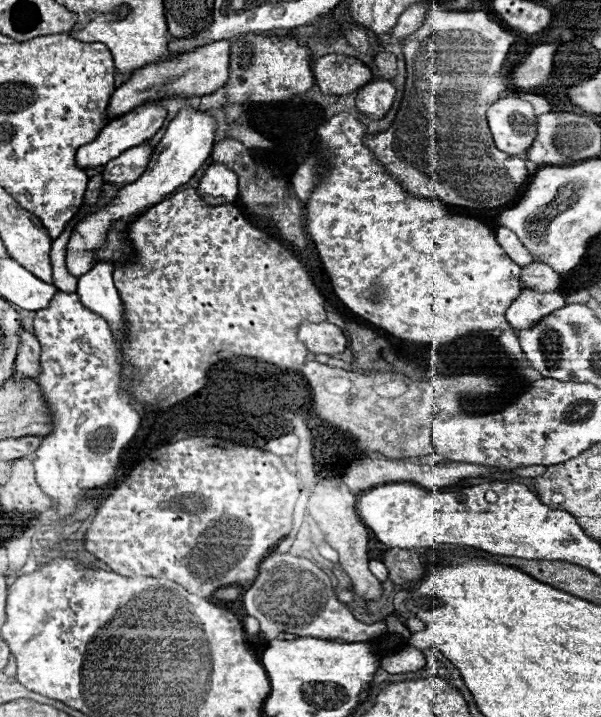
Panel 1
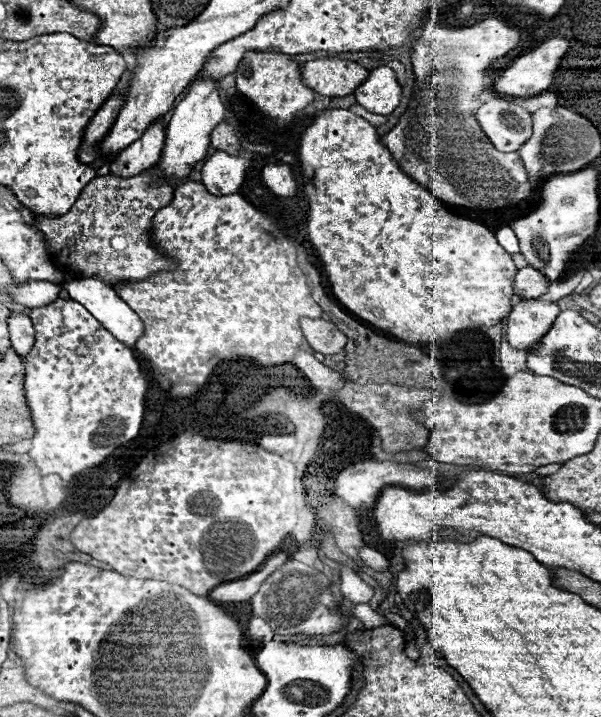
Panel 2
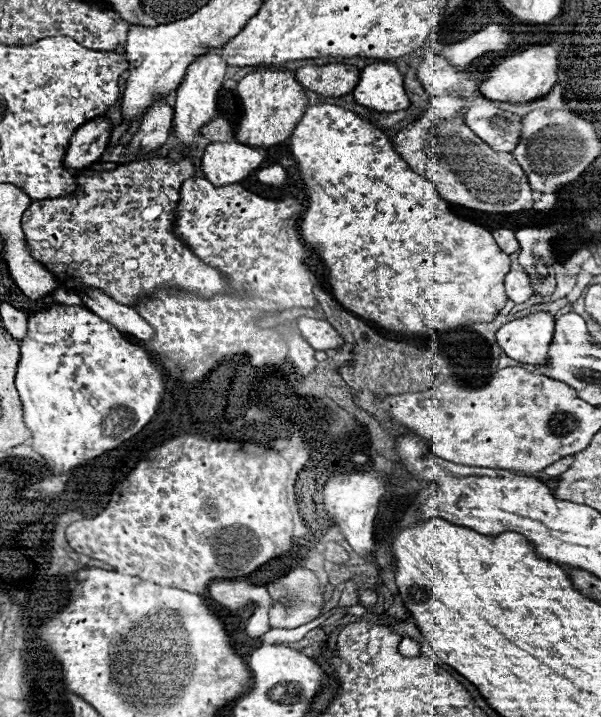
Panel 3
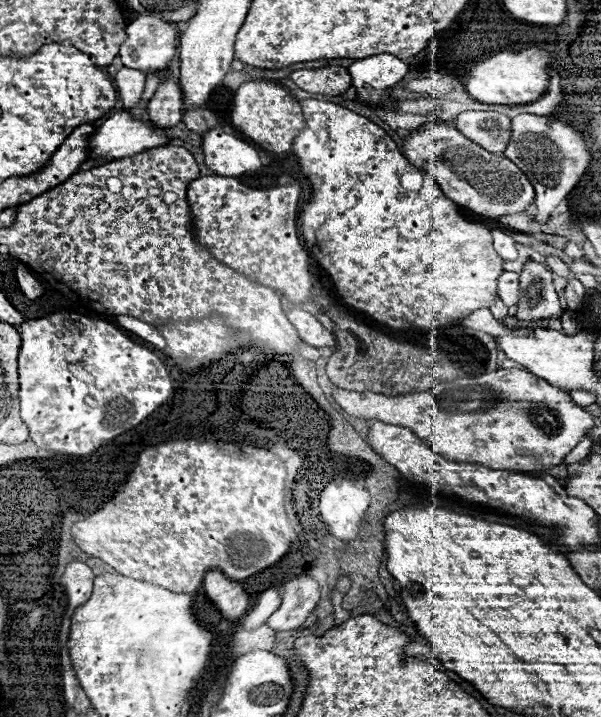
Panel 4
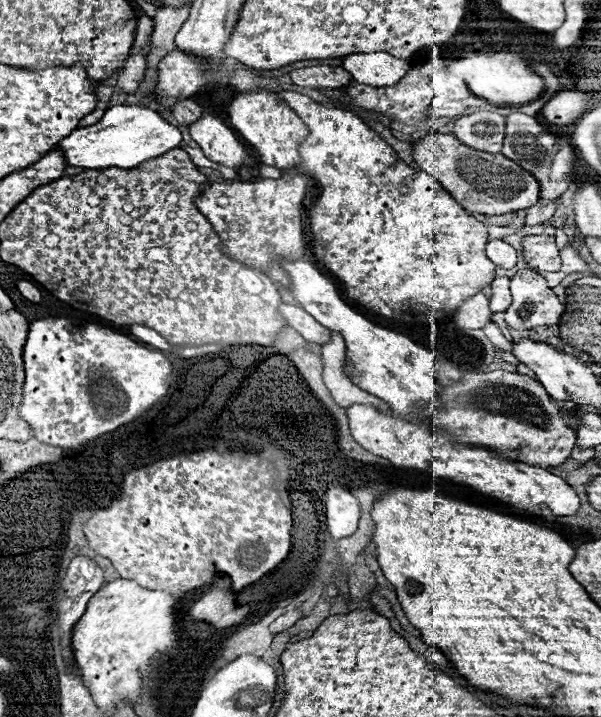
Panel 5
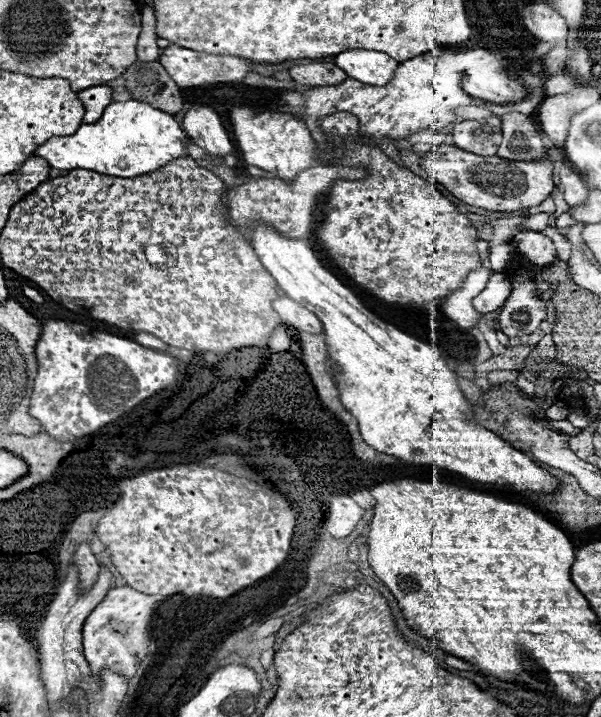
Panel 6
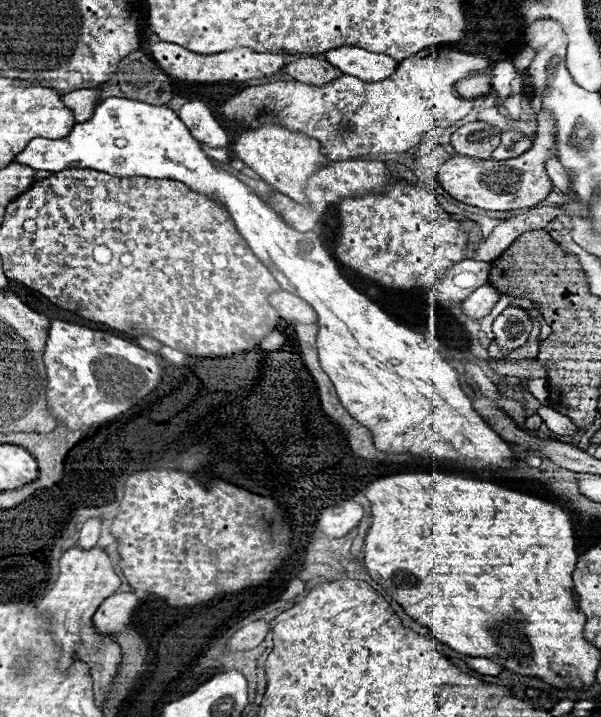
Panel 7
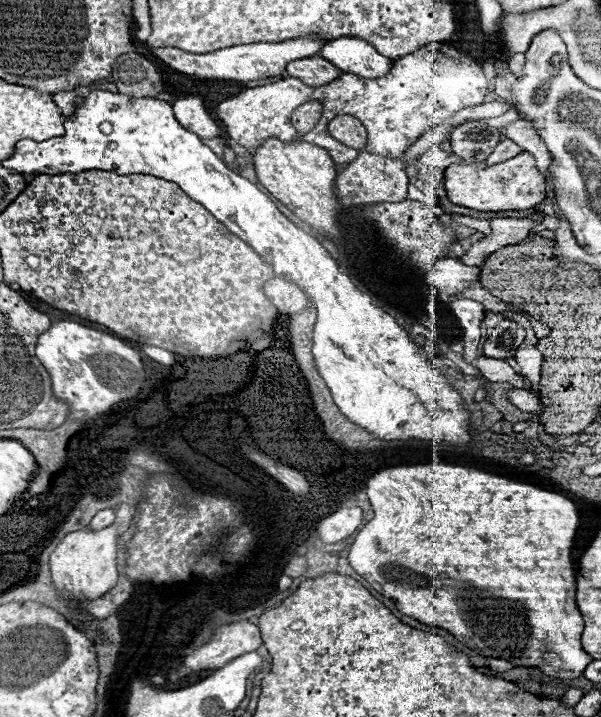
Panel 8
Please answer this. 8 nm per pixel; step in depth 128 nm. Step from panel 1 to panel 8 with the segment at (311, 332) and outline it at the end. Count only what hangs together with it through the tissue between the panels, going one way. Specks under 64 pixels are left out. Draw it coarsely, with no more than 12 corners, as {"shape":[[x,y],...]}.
{"shape":[[284,276],[270,278],[264,292],[282,314],[298,314],[308,296]]}

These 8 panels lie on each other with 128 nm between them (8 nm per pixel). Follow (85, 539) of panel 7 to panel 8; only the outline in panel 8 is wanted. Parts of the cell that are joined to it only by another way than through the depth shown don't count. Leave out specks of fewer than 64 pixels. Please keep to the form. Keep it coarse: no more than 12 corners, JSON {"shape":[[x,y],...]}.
{"shape":[[104,508],[92,518],[92,530],[114,522],[116,510]]}

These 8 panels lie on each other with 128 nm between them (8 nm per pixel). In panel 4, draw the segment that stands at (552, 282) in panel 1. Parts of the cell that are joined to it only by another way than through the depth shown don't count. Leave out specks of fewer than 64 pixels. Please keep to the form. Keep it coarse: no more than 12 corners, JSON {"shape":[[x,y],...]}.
{"shape":[[502,272],[498,298],[506,306],[518,302],[518,274]]}

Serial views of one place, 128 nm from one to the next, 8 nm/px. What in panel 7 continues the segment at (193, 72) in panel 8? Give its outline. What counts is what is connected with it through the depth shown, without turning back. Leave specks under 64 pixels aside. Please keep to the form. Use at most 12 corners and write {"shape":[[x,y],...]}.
{"shape":[[156,42],[166,74],[190,82],[244,82],[284,68],[284,50],[204,56]]}

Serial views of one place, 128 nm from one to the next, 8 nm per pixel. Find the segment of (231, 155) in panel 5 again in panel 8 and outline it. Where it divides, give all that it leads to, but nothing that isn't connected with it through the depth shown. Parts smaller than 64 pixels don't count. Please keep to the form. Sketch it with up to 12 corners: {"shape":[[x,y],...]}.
{"shape":[[200,98],[172,104],[176,120],[204,140],[220,136]]}

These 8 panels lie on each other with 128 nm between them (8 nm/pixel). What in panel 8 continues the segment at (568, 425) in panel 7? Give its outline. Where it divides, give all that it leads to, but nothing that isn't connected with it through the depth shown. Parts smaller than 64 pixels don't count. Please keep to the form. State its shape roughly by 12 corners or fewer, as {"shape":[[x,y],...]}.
{"shape":[[512,388],[506,398],[524,412],[542,412],[539,397]]}

